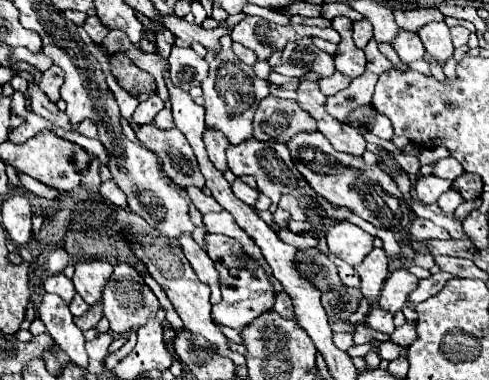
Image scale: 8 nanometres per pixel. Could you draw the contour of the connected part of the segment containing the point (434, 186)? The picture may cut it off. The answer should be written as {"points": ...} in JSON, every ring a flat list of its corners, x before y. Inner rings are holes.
{"points":[[425,175,425,177,419,177,419,181,415,185,415,191,417,191,417,199,419,201,423,201,423,203,435,203,437,197,441,193,445,193,449,187,451,187,451,181,439,179,435,175]]}

